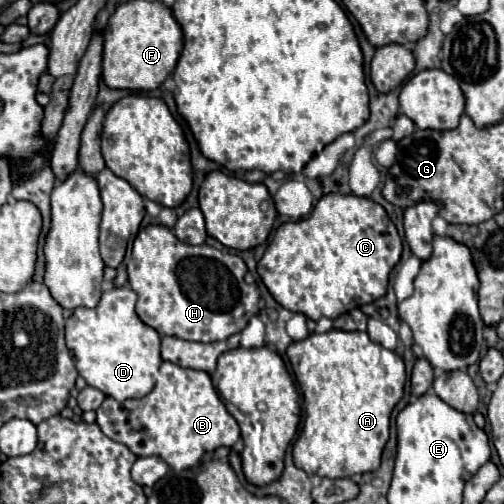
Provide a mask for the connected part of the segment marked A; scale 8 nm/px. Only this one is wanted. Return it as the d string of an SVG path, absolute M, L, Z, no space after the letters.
M335 328L325 334L313 332L305 340L293 342L287 348L287 356L297 378L305 411L303 430L293 444L295 466L303 468L309 476L317 474L323 478L349 478L353 474L375 472L389 436L391 410L401 400L405 388L403 358L397 352L371 342L367 332L345 332Z

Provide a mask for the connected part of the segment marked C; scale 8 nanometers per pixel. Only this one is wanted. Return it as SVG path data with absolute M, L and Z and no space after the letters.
M333 192L325 194L307 218L299 222L287 222L277 228L263 258L257 264L257 272L265 282L267 290L283 308L291 312L301 312L311 320L319 320L321 316L335 320L337 316L357 306L381 298L387 290L389 274L399 262L399 258L401 238L385 208L369 198Z

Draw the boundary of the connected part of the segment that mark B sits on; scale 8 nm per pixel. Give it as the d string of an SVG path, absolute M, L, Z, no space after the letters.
M163 362L157 384L147 396L139 400L125 400L125 402L117 402L115 398L107 396L103 404L97 408L97 424L105 436L125 444L135 456L155 454L161 456L171 468L191 468L203 458L205 452L213 452L219 446L231 448L239 440L239 424L227 412L223 400L219 398L217 390L211 384L209 374L193 368L181 368L173 362Z

